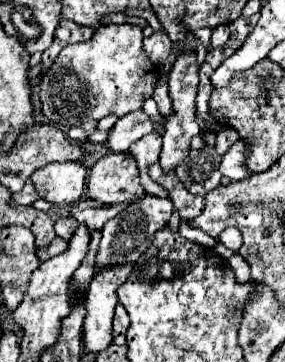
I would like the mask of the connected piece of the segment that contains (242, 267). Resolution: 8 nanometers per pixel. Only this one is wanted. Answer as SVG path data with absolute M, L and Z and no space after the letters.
M234 254L234 256L228 260L228 264L232 266L238 282L248 282L248 280L250 280L250 266L248 266L248 262L244 262L244 258L242 258L240 254Z

